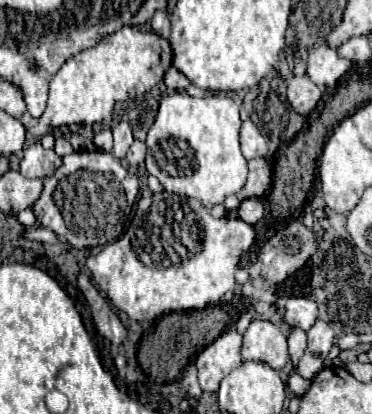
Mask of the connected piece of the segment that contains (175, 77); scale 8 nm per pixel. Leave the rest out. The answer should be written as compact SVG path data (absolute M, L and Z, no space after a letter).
M170 66L166 70L166 74L164 74L164 84L166 84L168 92L182 92L182 90L186 90L190 86L190 80L178 68Z

